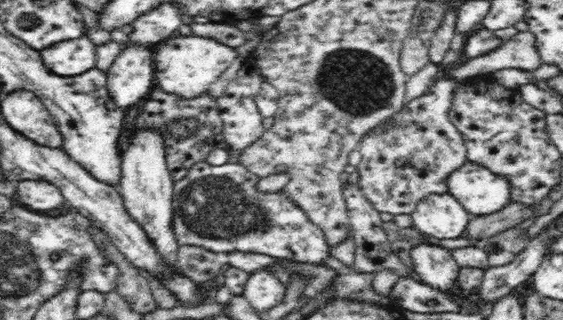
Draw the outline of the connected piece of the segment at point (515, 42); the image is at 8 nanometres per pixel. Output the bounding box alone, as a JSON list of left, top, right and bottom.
[444,31,543,80]

